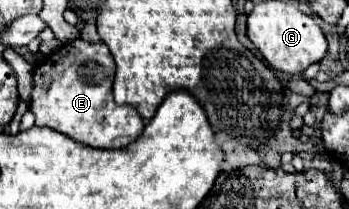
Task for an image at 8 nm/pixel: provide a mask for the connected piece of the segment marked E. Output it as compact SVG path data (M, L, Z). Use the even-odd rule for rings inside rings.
M82 39L64 43L34 71L34 89L32 89L30 111L36 115L36 125L60 131L60 133L68 135L70 139L74 139L82 145L94 147L94 149L122 149L122 147L130 145L134 139L140 137L140 133L144 129L144 121L134 107L116 105L116 101L112 97L114 71L116 71L116 65L114 65L112 53L104 43L88 43Z

